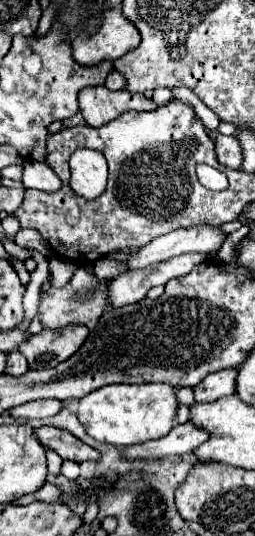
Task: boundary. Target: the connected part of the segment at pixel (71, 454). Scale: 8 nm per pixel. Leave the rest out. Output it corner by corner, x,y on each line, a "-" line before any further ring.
42,426
36,430
38,440
52,448
54,452
58,452
64,460
74,460
74,462
84,462
84,460
98,460
100,454
90,448
88,444
84,444
82,440
78,440
76,436
68,434
62,428
56,426

